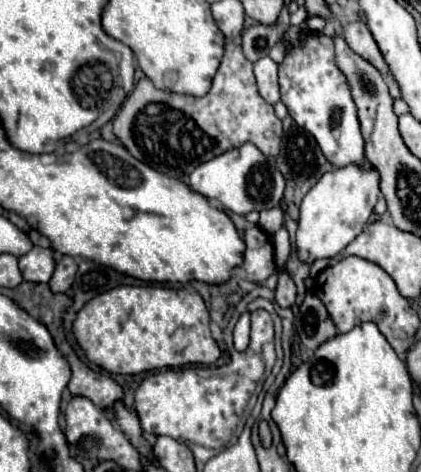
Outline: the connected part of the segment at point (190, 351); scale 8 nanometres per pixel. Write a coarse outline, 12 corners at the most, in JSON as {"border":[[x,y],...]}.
{"border":[[118,286],[72,332],[110,374],[212,364],[198,292]]}

